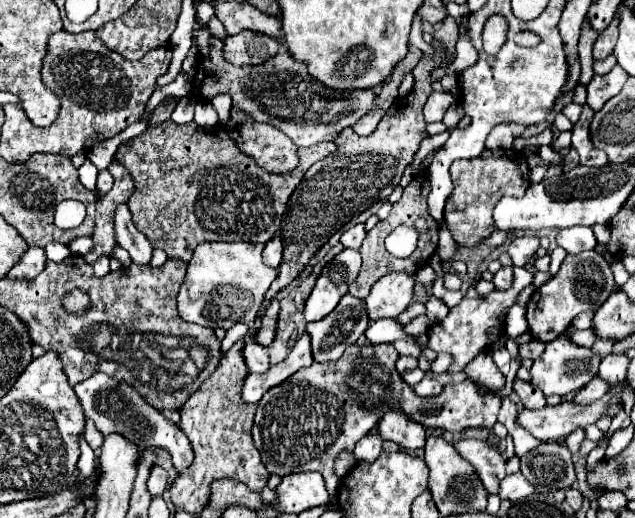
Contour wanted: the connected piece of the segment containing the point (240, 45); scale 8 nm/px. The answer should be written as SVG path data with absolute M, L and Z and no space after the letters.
M242 31L224 39L224 59L232 65L260 65L278 53L278 41L254 31Z

